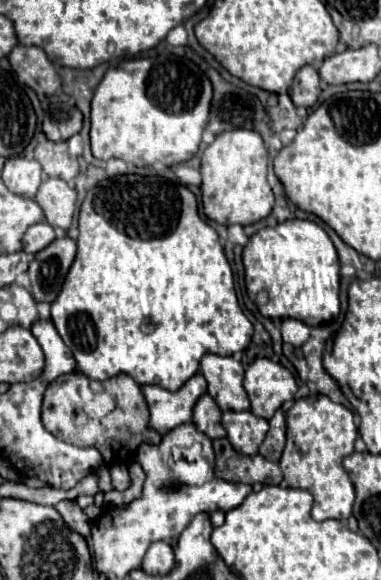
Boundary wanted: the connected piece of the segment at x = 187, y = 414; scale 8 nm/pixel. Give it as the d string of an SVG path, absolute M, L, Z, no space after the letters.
M198 372L180 390L170 392L162 386L142 386L150 408L150 426L162 436L192 418L196 400L206 392L206 380Z

